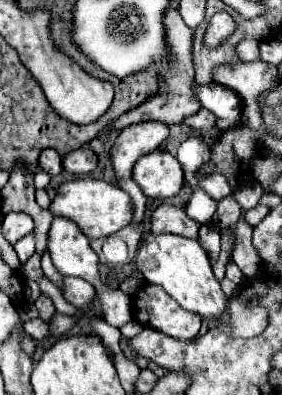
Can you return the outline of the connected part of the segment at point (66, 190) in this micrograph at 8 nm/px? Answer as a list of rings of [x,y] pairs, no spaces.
[[[85,176],[85,178],[75,178],[75,180],[63,182],[57,188],[57,196],[51,202],[49,210],[53,216],[73,220],[83,230],[83,234],[93,240],[93,238],[111,236],[113,232],[127,226],[131,222],[133,202],[125,190],[121,190],[121,188],[117,188],[105,180]]]

